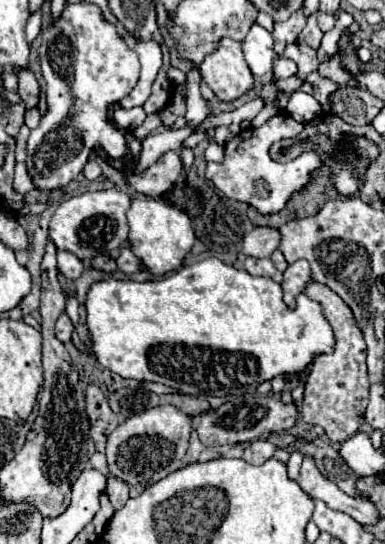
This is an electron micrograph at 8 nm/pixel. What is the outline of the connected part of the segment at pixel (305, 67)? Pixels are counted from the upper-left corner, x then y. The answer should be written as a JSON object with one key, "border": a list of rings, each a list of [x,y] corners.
{"border":[[[294,43],[294,45],[288,45],[280,57],[292,57],[292,61],[298,65],[298,77],[304,79],[308,73],[316,71],[318,69],[318,59],[316,59],[316,51],[308,45],[300,45],[300,43]]]}

